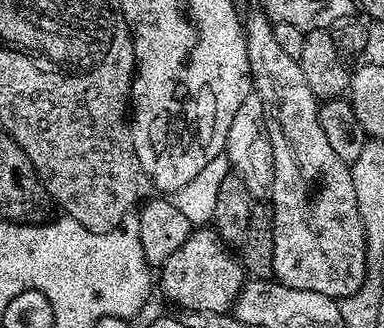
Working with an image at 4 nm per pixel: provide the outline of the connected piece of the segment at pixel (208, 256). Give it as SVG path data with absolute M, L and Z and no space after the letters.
M213 229L191 230L188 241L162 264L162 291L182 311L229 312L242 292L244 268Z

